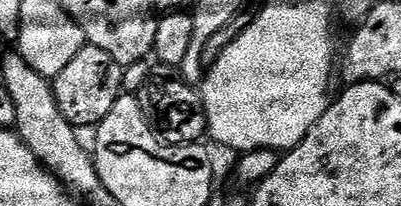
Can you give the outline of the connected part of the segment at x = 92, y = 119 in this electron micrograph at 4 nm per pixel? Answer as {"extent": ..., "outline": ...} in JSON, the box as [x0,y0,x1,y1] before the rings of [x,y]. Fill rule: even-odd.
{"extent":[52,43,124,131],"outline":[[[86,43],[76,56],[68,59],[68,67],[60,71],[60,75],[52,78],[56,103],[60,103],[60,115],[68,119],[68,123],[85,131],[89,127],[97,127],[112,111],[116,99],[124,92],[124,66],[116,63],[108,51]]]}

